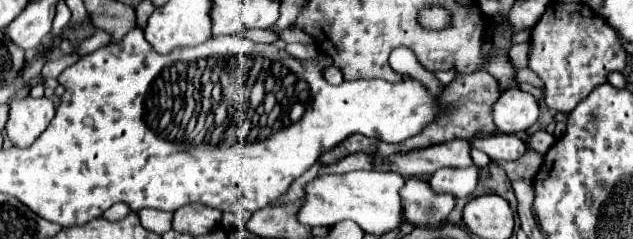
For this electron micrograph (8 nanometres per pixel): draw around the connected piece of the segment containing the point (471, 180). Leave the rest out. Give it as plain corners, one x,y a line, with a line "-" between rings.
470,165
470,167
448,167
448,169
440,169
438,173
434,173
430,177
430,185
434,187
434,191
446,191
460,197
468,197
478,183
478,167

